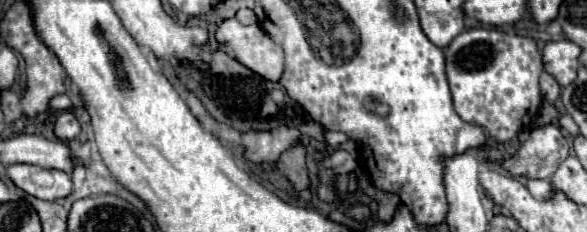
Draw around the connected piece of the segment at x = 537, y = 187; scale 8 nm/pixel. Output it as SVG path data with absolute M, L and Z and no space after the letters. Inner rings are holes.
M527 180L527 188L539 200L547 198L549 196L549 190L551 190L551 186L545 180Z

